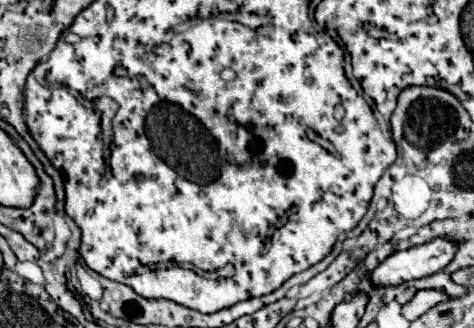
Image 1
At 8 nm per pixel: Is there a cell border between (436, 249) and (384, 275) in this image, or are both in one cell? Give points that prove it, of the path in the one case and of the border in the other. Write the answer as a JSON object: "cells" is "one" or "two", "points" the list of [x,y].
{"cells":"one","points":[[409,261]]}

